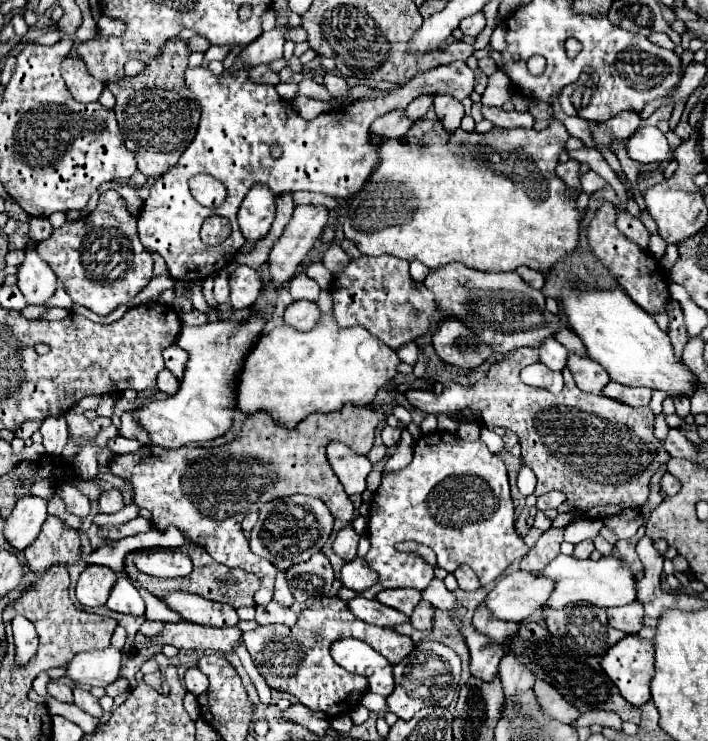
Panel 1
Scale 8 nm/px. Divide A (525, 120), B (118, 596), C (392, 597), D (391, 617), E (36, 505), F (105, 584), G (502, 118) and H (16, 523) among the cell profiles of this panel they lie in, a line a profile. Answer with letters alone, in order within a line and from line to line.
A G
B
C
D
E H
F

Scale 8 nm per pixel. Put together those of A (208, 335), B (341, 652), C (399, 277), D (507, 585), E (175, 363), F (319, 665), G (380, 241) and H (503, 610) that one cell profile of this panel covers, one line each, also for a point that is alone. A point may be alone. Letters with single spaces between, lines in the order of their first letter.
A
B
C
D H
E
F
G

